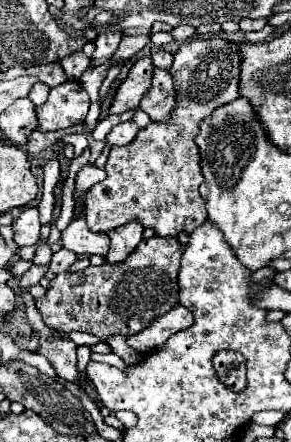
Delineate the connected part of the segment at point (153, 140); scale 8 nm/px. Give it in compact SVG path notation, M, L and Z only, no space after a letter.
M242 34L224 36L224 38L206 38L206 40L188 40L174 54L174 62L170 66L170 74L174 78L176 106L168 120L152 120L146 128L142 128L136 138L126 146L112 146L104 172L106 180L98 182L92 190L86 192L84 214L86 224L92 232L108 232L116 226L124 226L128 222L138 222L144 228L152 228L156 236L176 238L180 232L192 234L206 220L206 210L198 186L204 182L200 168L200 148L196 146L196 136L200 132L200 122L210 118L212 112L232 100L238 98L238 52L234 50L234 42L242 40Z

